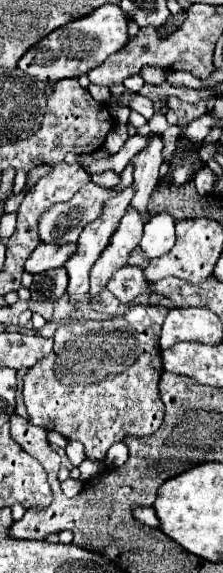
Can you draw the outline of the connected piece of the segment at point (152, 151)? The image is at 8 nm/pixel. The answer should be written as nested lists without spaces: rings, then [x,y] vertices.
[[[160,134],[152,136],[148,140],[148,146],[144,150],[140,150],[134,158],[132,158],[132,164],[134,164],[134,184],[138,188],[136,196],[132,198],[132,206],[142,214],[142,218],[148,216],[148,198],[154,190],[154,186],[158,184],[158,170],[160,170],[160,164],[164,162],[162,160],[162,138]]]

